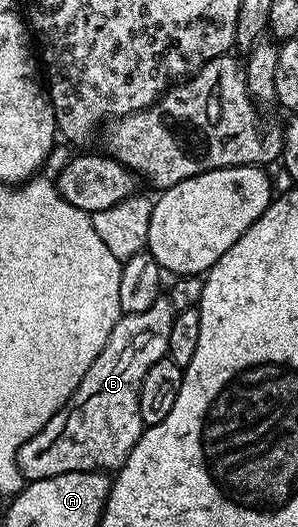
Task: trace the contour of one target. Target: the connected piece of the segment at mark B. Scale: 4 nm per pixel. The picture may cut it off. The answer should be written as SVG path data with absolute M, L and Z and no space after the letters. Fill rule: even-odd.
M160 298L152 302L148 310L127 312L116 322L104 350L100 350L96 362L88 366L88 374L84 374L80 386L74 391L70 401L38 433L28 438L24 446L20 446L18 465L28 482L69 472L96 472L121 468L132 446L136 446L136 442L144 431L138 401L144 374L148 374L148 369L156 362L167 359L168 334L172 334L172 322L175 315L169 299Z

